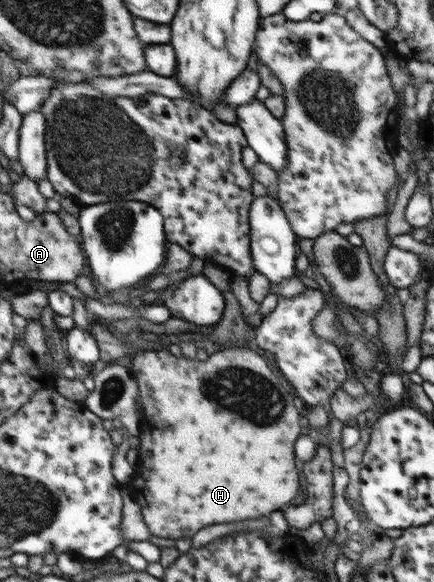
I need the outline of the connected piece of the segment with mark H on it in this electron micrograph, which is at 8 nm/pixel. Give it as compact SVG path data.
M246 347L225 348L213 353L206 361L198 359L185 359L170 353L169 349L141 350L134 354L128 360L138 381L138 390L140 391L141 403L143 405L143 420L141 423L141 433L139 438L142 464L140 470L137 470L137 477L130 483L138 490L138 494L144 496L144 502L140 498L141 512L144 518L144 524L147 524L148 531L156 537L172 540L178 538L192 538L194 534L184 534L184 532L198 532L206 526L212 524L224 524L224 522L238 522L238 520L258 520L262 516L268 516L274 510L280 510L286 506L296 494L300 486L300 472L294 462L294 440L300 435L300 414L296 407L297 392L294 387L284 378L282 374L276 374L264 358L260 358L256 352Z

